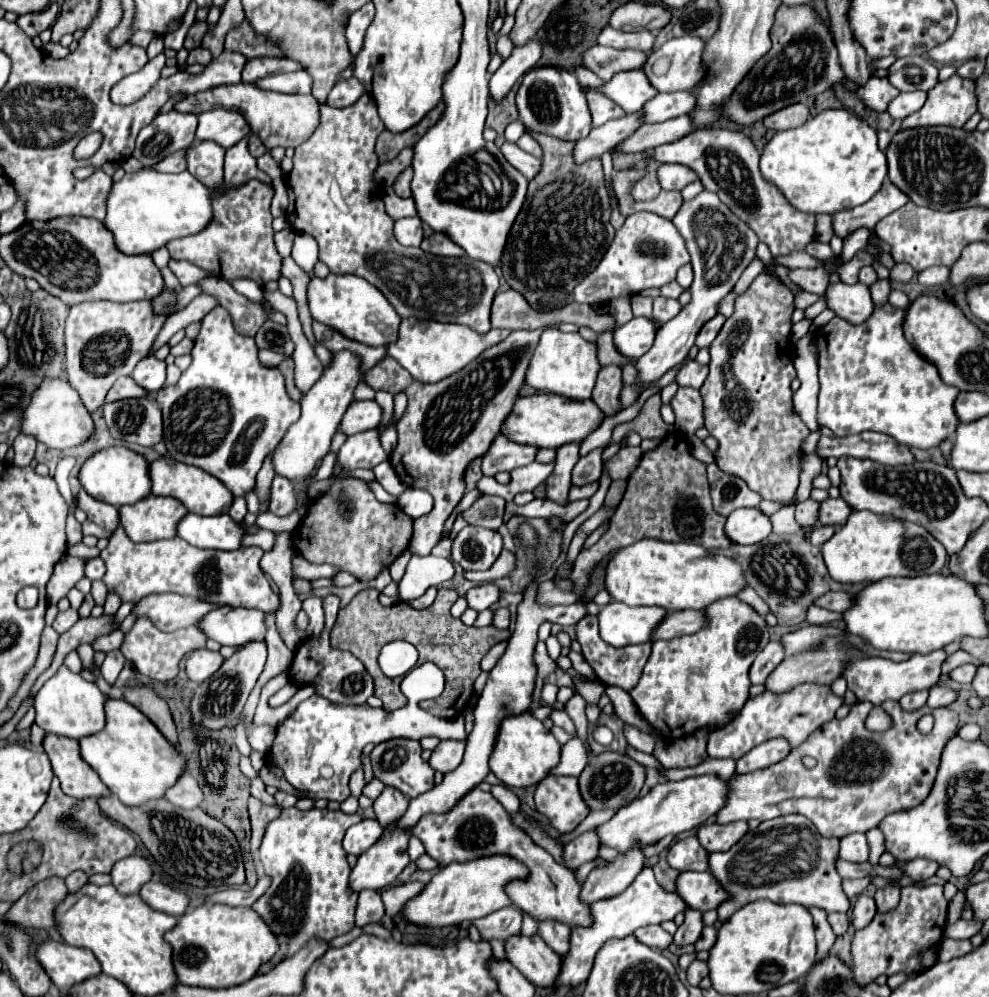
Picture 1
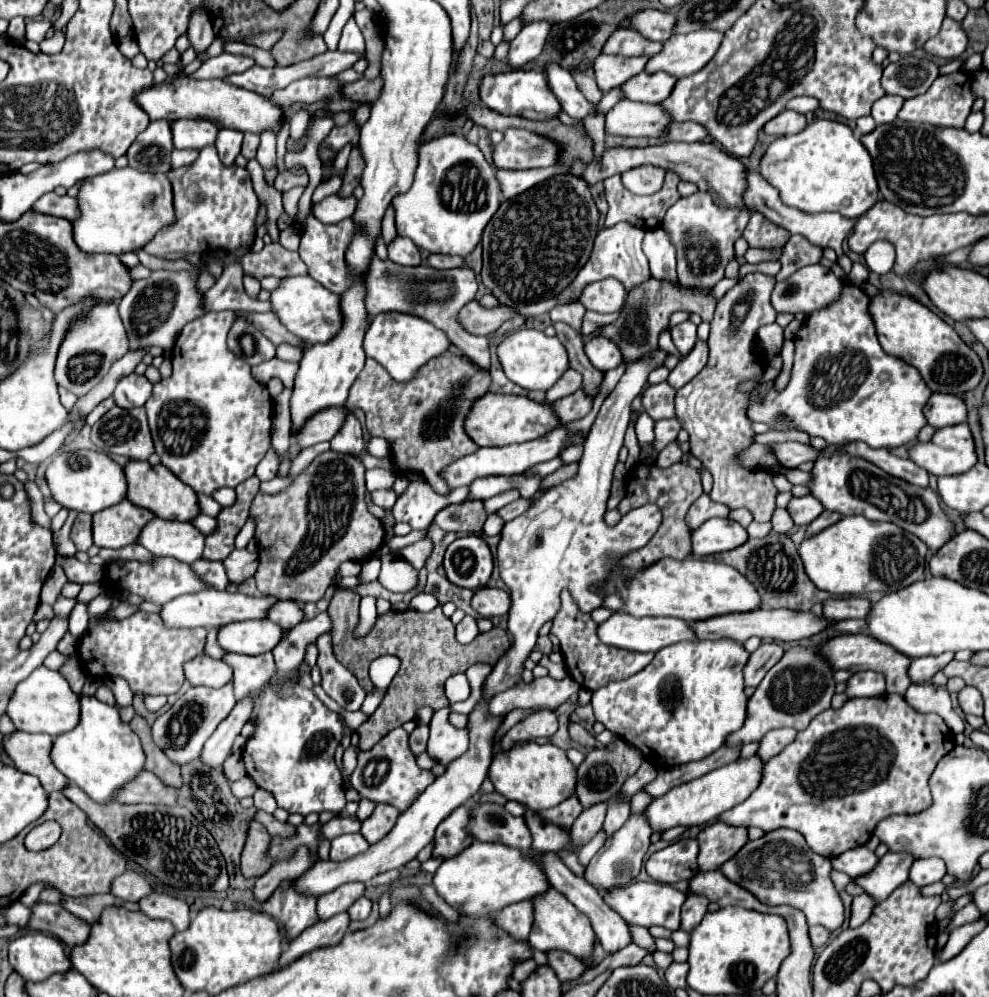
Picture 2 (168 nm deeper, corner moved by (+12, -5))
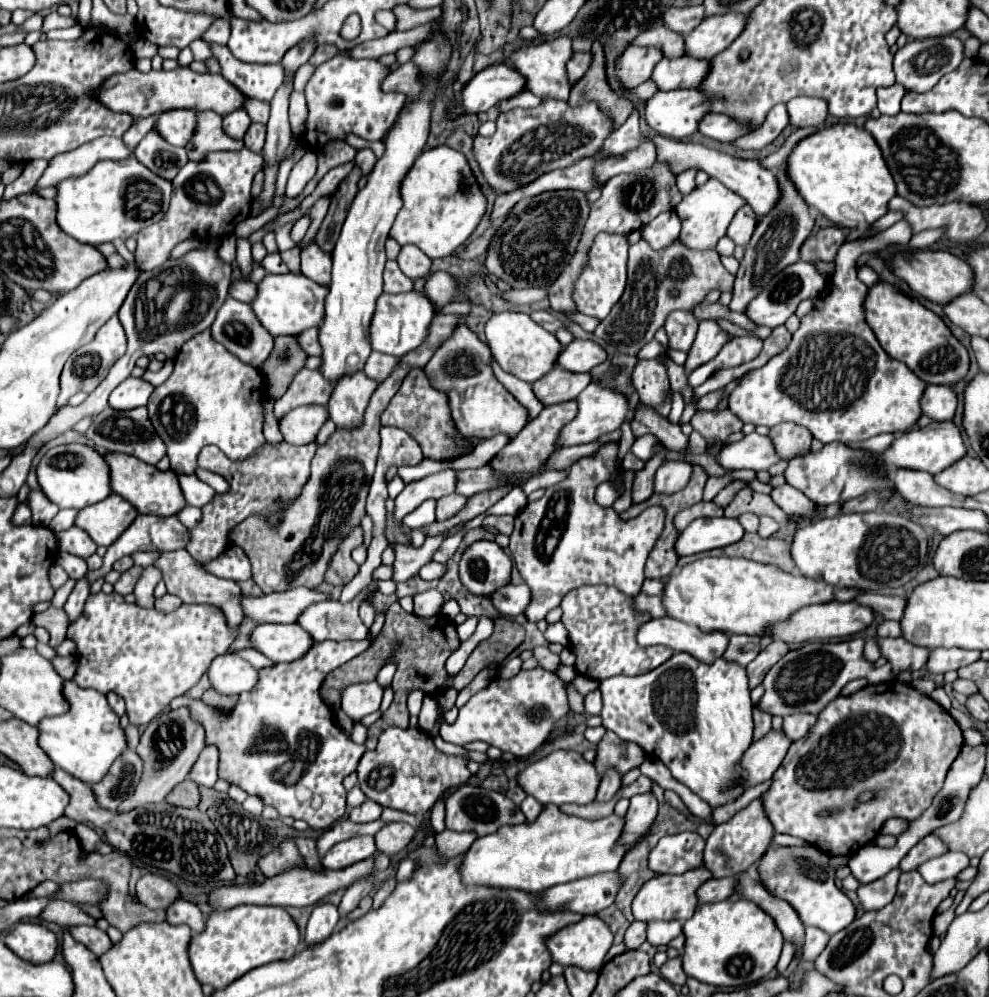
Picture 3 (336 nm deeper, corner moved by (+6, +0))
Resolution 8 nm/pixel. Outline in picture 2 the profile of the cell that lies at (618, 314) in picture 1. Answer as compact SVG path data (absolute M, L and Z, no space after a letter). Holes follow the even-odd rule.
M606 277L604 281L594 281L592 285L584 287L580 295L580 303L588 311L596 313L616 313L622 309L626 299L626 289L614 277Z

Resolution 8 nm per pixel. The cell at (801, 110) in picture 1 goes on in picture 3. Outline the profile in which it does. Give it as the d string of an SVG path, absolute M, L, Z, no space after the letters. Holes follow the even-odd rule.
M794 98L788 104L790 124L796 128L818 128L824 124L828 112L824 100L814 98Z

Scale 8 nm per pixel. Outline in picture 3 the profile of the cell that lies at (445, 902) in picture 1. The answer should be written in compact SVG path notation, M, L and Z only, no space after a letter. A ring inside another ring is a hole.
M548 804L534 822L506 826L490 836L476 838L464 852L458 874L466 886L514 888L536 894L584 876L614 872L628 850L628 846L616 846L622 824L624 818L614 814L600 820L584 820L578 816L568 816L558 806Z

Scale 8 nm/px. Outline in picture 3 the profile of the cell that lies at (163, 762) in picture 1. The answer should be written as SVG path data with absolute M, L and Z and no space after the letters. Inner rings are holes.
M68 680L66 696L70 700L70 712L66 712L66 716L46 718L38 726L42 750L58 768L66 770L86 784L96 784L108 774L112 762L116 762L116 758L120 758L128 748L126 732L120 726L118 714L110 708L106 696L98 690L80 688L76 682Z

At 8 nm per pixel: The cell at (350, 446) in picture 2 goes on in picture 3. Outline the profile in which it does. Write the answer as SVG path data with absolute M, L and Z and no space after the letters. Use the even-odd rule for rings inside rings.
M356 372L356 376L344 376L342 380L338 380L328 402L330 420L336 424L336 428L360 428L364 424L364 412L374 390L374 380L366 378L364 372Z

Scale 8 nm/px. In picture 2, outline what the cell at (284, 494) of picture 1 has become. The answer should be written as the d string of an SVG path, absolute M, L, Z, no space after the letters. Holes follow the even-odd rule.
M270 449L270 451L264 455L264 459L260 461L260 465L258 465L258 469L256 469L256 477L258 477L260 481L272 479L272 477L276 475L276 471L278 471L278 465L280 465L280 457L276 457L276 451Z

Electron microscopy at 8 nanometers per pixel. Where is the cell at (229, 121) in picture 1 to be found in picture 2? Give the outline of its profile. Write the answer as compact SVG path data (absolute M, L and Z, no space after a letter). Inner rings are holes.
M178 119L170 123L176 149L202 149L214 145L218 127L206 119Z

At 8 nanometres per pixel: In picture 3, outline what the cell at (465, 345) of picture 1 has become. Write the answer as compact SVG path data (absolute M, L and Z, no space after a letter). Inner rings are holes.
M416 290L406 294L382 294L378 298L374 320L370 326L372 350L378 350L390 356L406 356L408 352L416 350L430 332L434 312L436 310L430 304L430 300L426 300L426 296L422 296Z

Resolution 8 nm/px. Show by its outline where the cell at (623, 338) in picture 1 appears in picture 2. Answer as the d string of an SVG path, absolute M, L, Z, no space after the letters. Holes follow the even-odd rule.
M600 335L590 339L584 345L584 353L598 371L610 371L622 363L620 349L616 349L616 345L612 345L612 341L608 341L606 337L600 337Z

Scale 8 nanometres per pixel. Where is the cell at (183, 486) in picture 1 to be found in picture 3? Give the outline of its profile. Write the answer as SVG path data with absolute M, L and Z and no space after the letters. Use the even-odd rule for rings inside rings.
M110 452L106 454L106 462L110 466L110 478L112 478L112 490L114 494L120 494L130 504L138 508L140 514L156 514L156 516L176 516L184 506L186 498L180 488L178 476L172 470L158 470L156 466L148 466L136 456Z

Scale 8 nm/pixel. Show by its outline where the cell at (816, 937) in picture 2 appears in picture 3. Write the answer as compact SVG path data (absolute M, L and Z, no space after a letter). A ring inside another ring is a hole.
M806 928L806 942L804 942L804 954L802 958L808 962L814 962L818 958L818 954L826 948L830 936L820 930L820 928Z

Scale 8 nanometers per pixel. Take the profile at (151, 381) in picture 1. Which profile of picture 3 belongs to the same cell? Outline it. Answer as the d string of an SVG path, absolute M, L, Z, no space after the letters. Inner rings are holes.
M128 376L122 384L118 384L110 394L110 406L116 410L132 410L138 406L146 406L154 386L144 378Z

